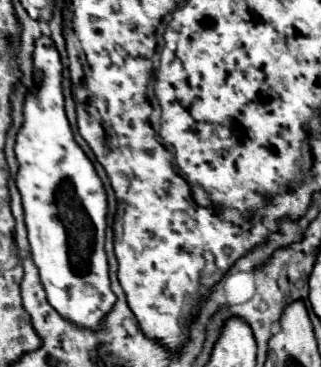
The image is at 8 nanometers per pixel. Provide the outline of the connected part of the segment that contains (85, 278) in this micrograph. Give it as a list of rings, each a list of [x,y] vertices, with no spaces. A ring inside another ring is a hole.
[[[38,38],[34,42],[34,70],[40,74],[40,84],[32,94],[26,94],[24,100],[24,122],[16,134],[16,160],[18,160],[18,174],[16,186],[22,196],[24,206],[24,220],[28,228],[28,244],[32,260],[40,272],[40,282],[46,290],[48,302],[70,322],[98,330],[100,320],[110,312],[116,302],[114,292],[110,290],[110,278],[106,252],[104,252],[104,230],[106,230],[106,192],[104,186],[86,158],[82,148],[76,144],[74,134],[70,130],[65,112],[65,99],[62,96],[62,62],[58,50],[52,40]]]

